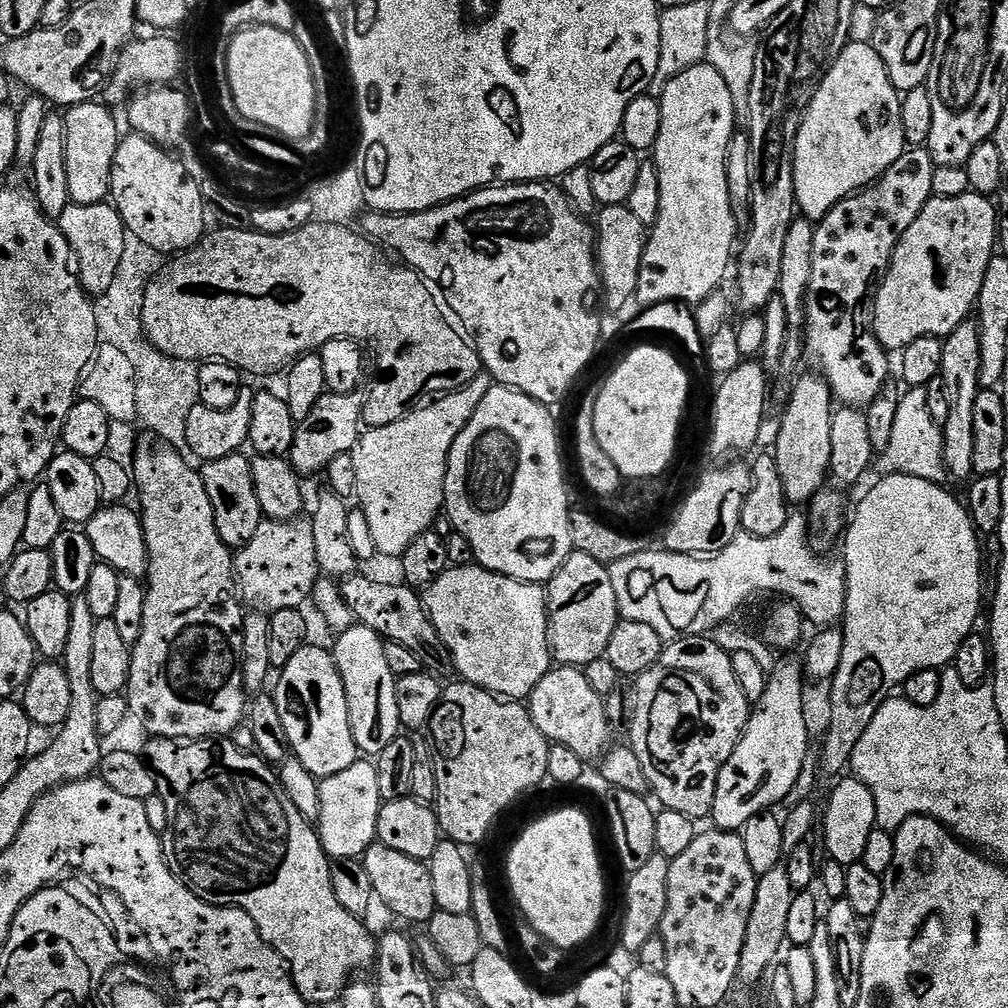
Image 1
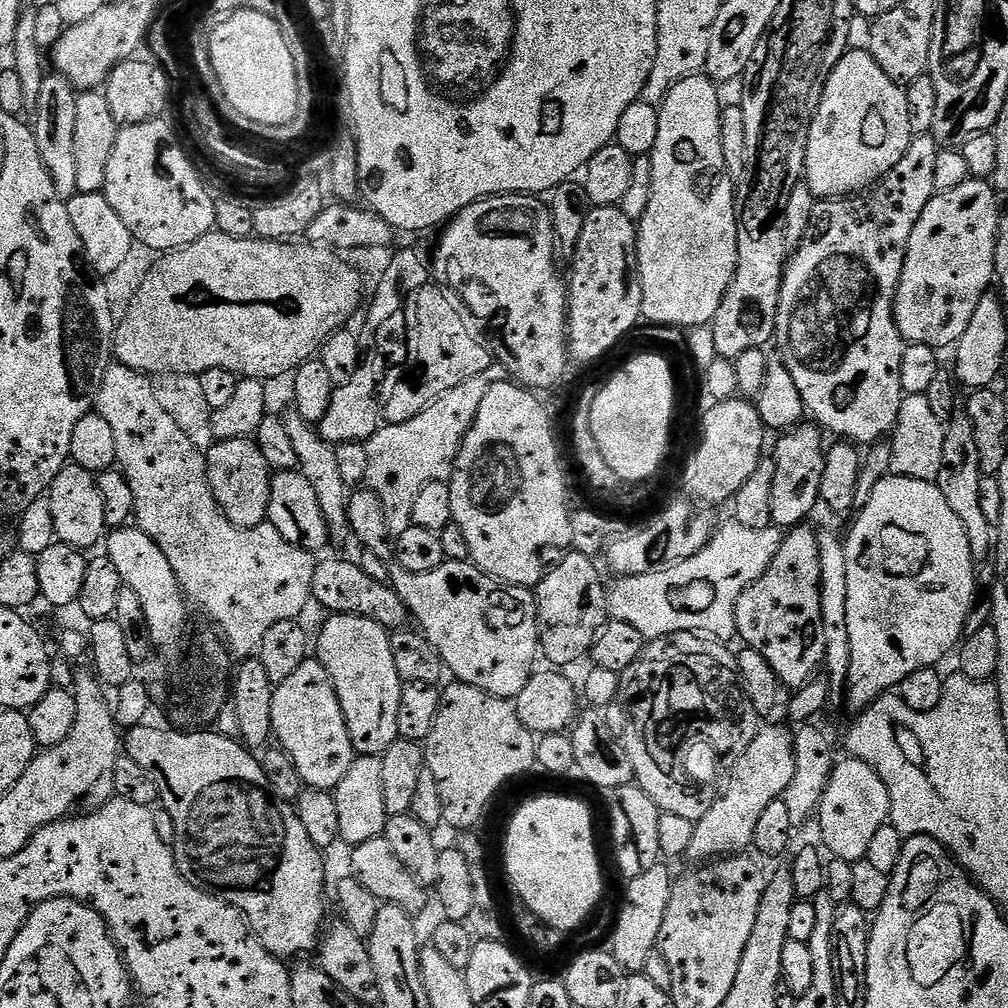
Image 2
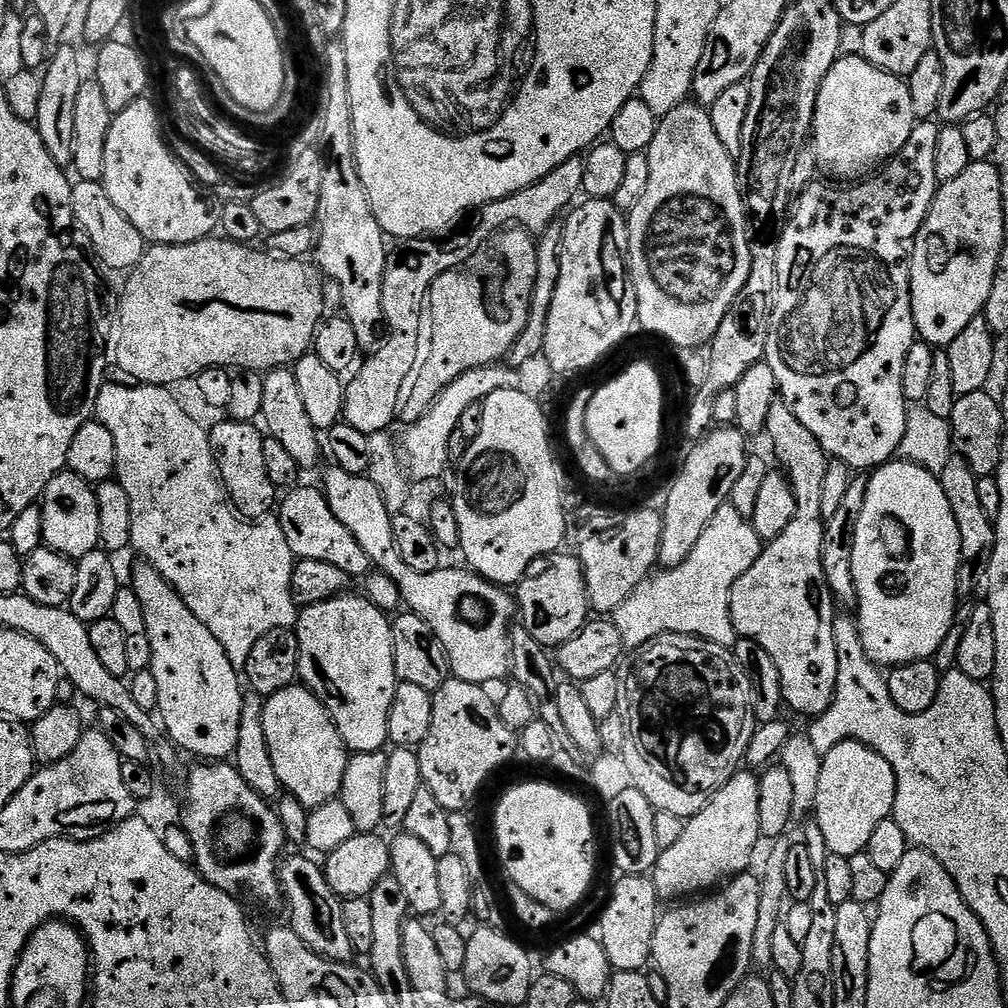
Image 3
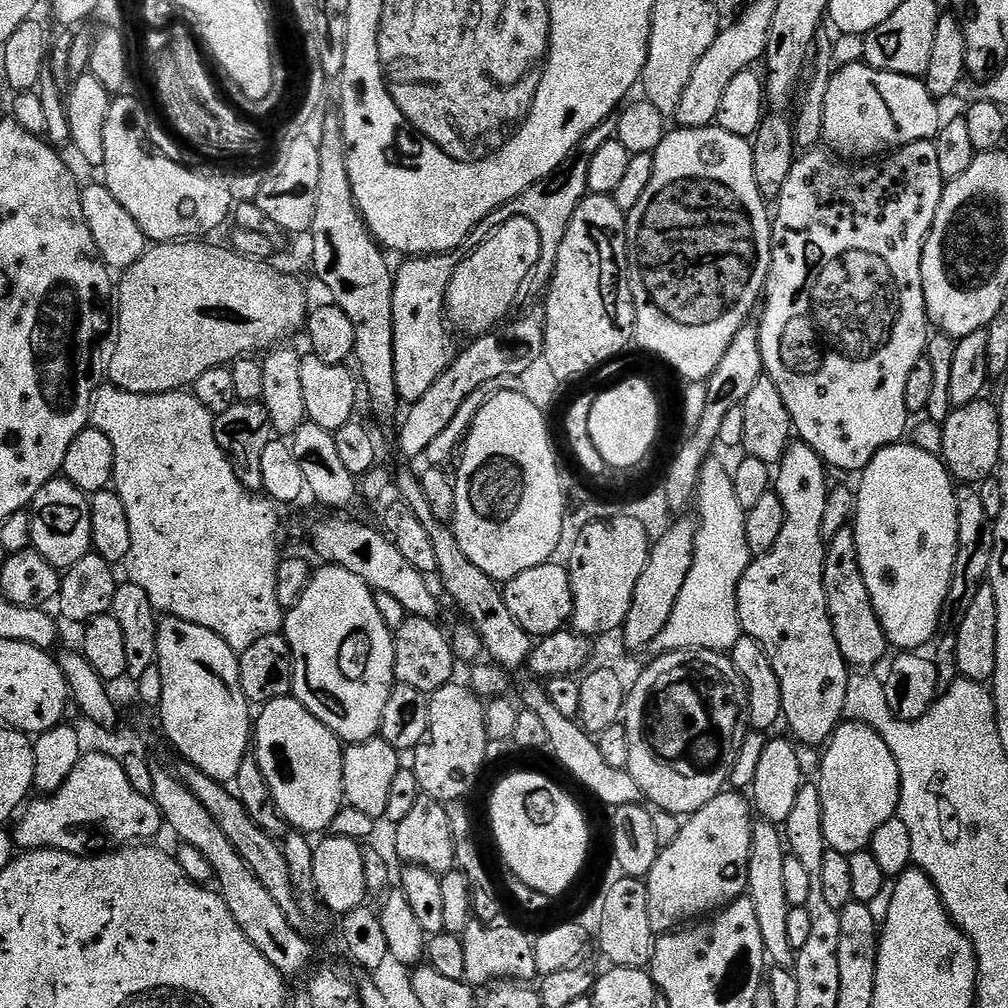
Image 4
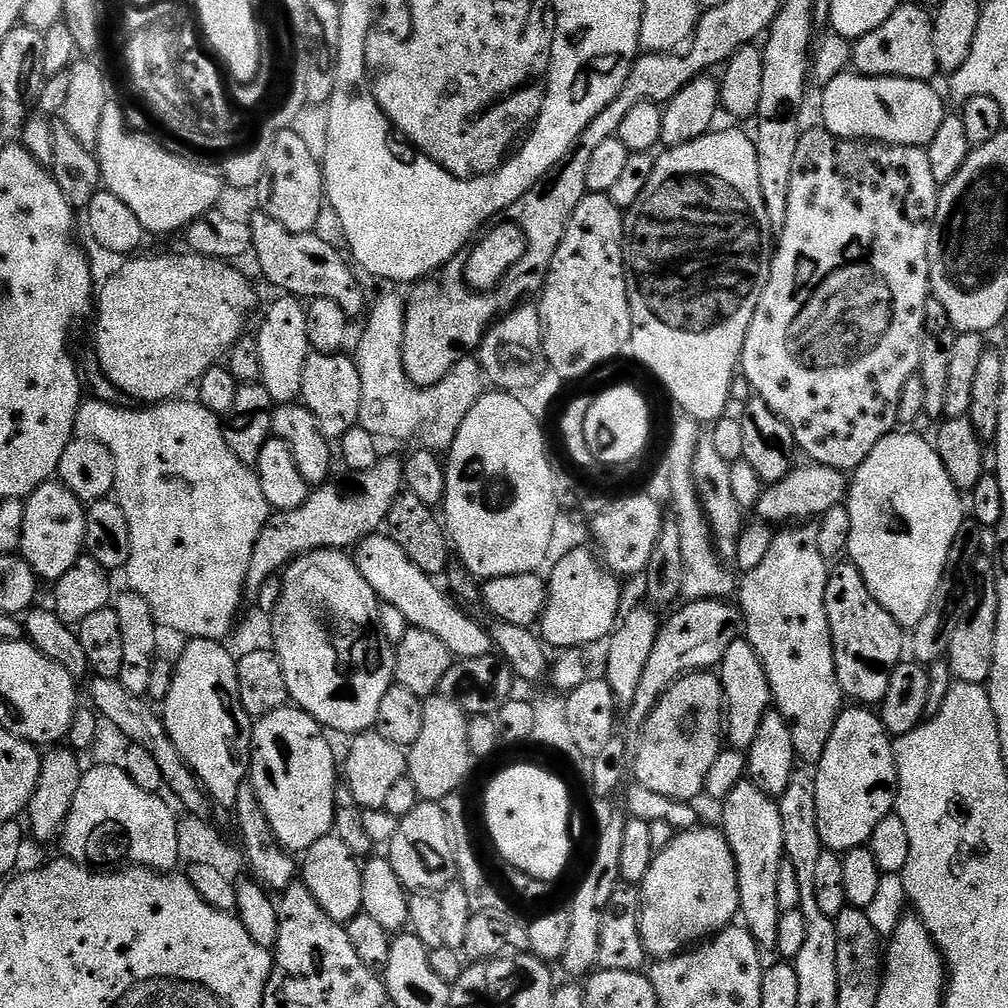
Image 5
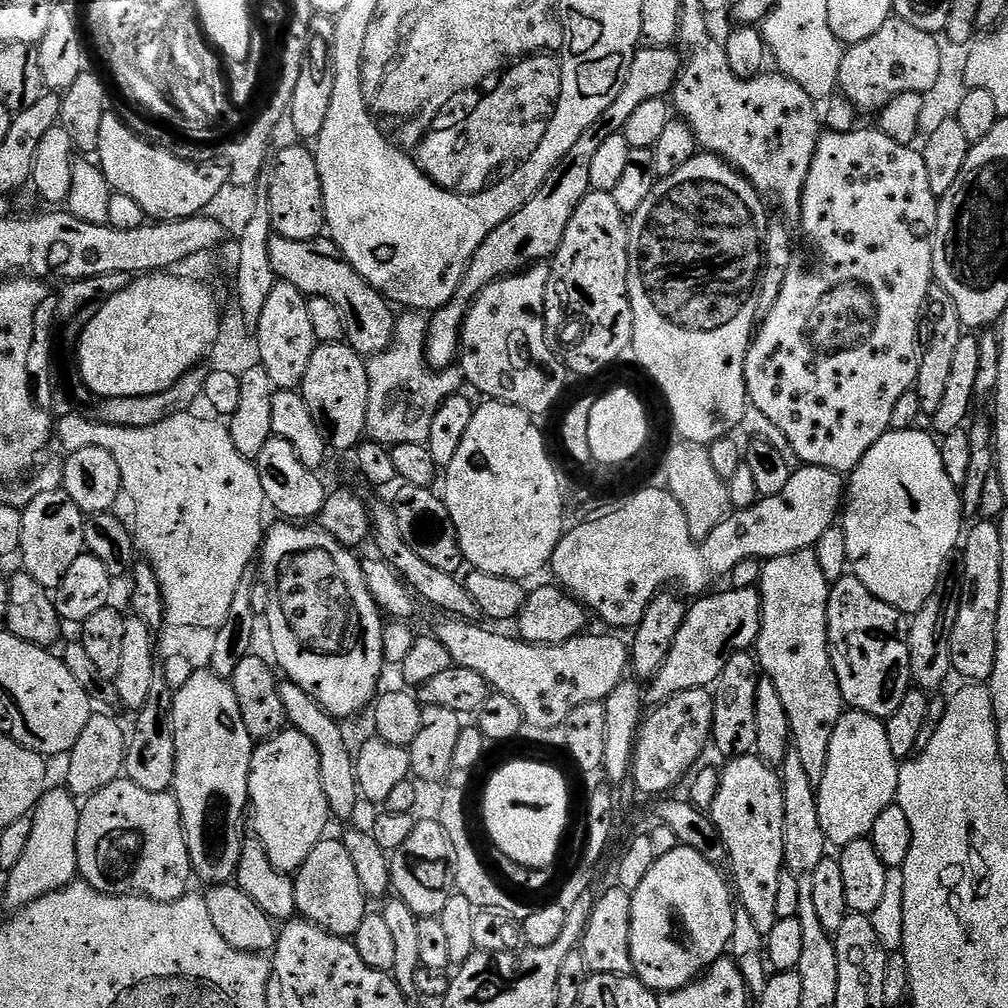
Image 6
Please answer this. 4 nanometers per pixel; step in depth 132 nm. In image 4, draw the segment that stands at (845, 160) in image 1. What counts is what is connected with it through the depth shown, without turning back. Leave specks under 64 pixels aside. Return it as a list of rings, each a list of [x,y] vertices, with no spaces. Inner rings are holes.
[[[863,62],[845,64],[833,71],[830,90],[826,90],[824,140],[841,157],[876,158],[919,140],[932,140],[942,123],[936,104],[937,97],[930,94],[923,79],[883,72]]]

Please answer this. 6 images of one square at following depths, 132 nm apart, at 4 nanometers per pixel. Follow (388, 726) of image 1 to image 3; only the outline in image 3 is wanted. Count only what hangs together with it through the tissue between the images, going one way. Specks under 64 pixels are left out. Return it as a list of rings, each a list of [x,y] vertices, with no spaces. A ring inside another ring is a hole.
[[[341,594],[323,600],[321,604],[307,605],[297,615],[295,634],[300,651],[299,679],[303,687],[318,696],[326,706],[338,734],[344,739],[349,753],[379,752],[388,744],[388,719],[398,683],[394,670],[392,625],[389,617],[378,610],[363,595]]]

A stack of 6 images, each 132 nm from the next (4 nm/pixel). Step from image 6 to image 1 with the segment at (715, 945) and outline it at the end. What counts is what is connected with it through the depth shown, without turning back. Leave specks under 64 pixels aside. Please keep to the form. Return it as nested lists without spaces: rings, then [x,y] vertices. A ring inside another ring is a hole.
[[[777,663],[768,677],[768,688],[751,709],[748,725],[744,728],[734,754],[722,766],[718,774],[718,786],[714,794],[714,806],[710,817],[715,827],[726,832],[743,829],[750,818],[767,813],[784,799],[810,756],[810,737],[806,730],[806,718],[802,714],[802,694],[806,677],[799,663]]]

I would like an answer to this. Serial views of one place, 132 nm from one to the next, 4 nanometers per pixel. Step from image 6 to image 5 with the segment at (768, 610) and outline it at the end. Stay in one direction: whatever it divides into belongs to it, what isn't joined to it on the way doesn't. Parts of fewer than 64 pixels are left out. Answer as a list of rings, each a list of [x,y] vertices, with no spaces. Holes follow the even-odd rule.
[[[804,522],[799,526],[784,526],[773,535],[770,551],[766,554],[766,558],[762,558],[762,563],[754,566],[754,570],[743,573],[742,579],[738,584],[738,596],[740,592],[740,600],[738,599],[738,607],[742,613],[742,628],[746,633],[746,638],[754,646],[754,650],[758,654],[758,658],[762,658],[762,666],[766,670],[766,678],[770,678],[770,690],[772,691],[772,699],[774,701],[775,711],[780,713],[782,719],[788,724],[790,730],[790,738],[794,738],[794,750],[797,757],[801,761],[804,760],[808,766],[819,765],[822,754],[826,750],[826,742],[830,742],[830,734],[836,725],[836,719],[839,718],[842,711],[842,693],[840,683],[836,677],[836,663],[834,662],[834,650],[832,649],[832,635],[830,634],[830,626],[826,618],[826,606],[824,599],[826,598],[826,582],[830,571],[829,561],[822,558],[822,550],[818,550],[818,527],[815,523]]]

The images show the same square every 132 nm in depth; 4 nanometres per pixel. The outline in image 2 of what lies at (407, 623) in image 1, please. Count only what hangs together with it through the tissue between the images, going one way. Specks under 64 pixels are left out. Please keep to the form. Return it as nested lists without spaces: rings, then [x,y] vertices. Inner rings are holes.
[[[321,559],[314,570],[312,600],[320,603],[325,613],[370,618],[389,630],[405,627],[409,619],[408,609],[392,589],[391,583],[370,578],[370,574],[366,574],[366,570],[362,570],[355,559]]]

